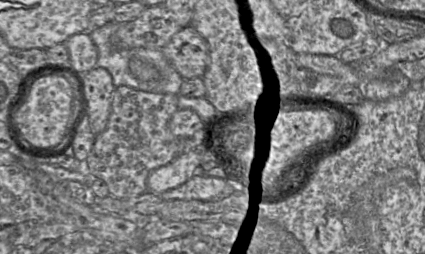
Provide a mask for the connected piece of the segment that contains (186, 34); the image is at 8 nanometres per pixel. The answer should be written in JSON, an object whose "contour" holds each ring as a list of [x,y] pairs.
{"contour":[[[191,25],[181,28],[161,50],[183,80],[202,78],[210,62],[206,40]]]}

